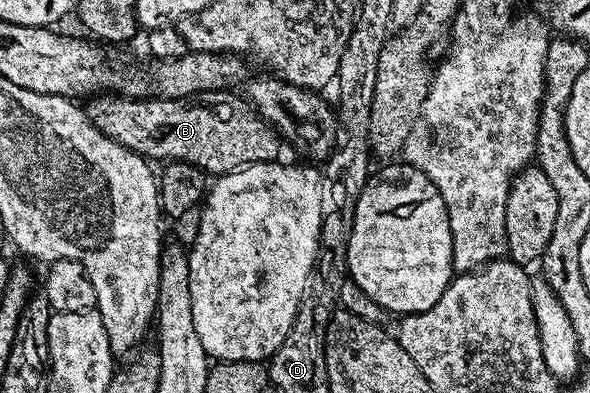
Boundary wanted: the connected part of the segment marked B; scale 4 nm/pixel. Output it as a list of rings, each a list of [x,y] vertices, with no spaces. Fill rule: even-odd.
[[[217,89],[203,92],[199,97],[182,99],[161,99],[159,97],[129,97],[123,93],[96,93],[87,100],[88,120],[106,137],[118,141],[126,149],[135,151],[149,161],[179,161],[192,163],[200,167],[209,176],[224,175],[228,171],[237,171],[246,163],[272,161],[282,148],[278,132],[268,123],[243,94],[235,95],[232,89]]]

